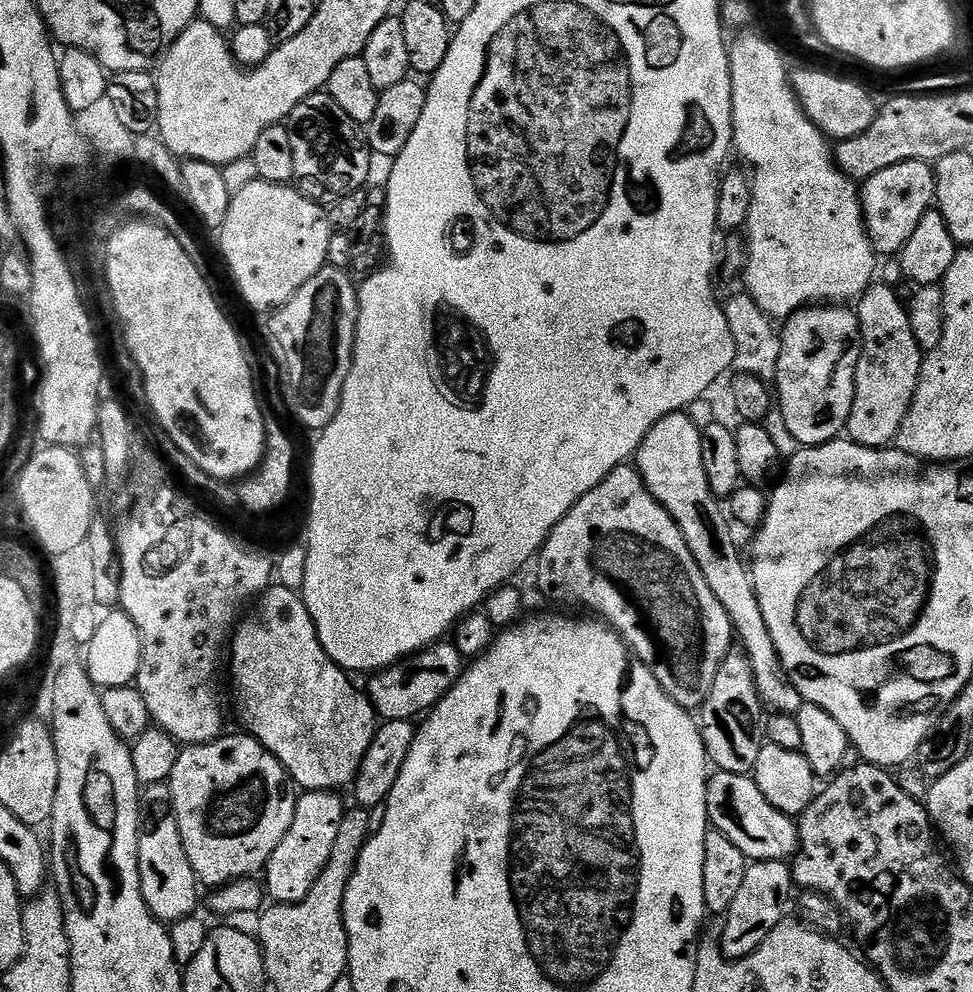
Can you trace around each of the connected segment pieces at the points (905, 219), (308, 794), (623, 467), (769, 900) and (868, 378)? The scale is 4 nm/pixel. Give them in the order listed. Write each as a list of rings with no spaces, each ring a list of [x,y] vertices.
[[[911,160],[898,162],[898,166],[886,166],[886,170],[878,170],[869,180],[862,184],[862,203],[864,206],[864,223],[868,225],[868,237],[872,246],[881,257],[895,257],[910,242],[910,234],[918,230],[918,222],[933,207],[936,199],[936,173],[933,165],[927,160]]]
[[[305,791],[297,799],[294,822],[290,822],[290,830],[286,830],[286,838],[278,842],[278,847],[270,854],[262,872],[262,884],[269,901],[277,904],[297,904],[302,902],[302,898],[306,898],[306,894],[310,894],[314,882],[318,882],[318,874],[326,870],[326,862],[330,862],[330,854],[334,854],[334,841],[338,839],[338,829],[342,827],[342,818],[346,811],[346,803],[344,804],[340,795],[339,791]]]
[[[625,462],[618,465],[606,479],[598,482],[598,486],[594,486],[594,490],[590,490],[590,494],[586,494],[572,507],[566,514],[566,518],[562,518],[562,522],[558,522],[558,526],[554,526],[554,530],[548,536],[548,541],[544,543],[544,547],[538,553],[538,559],[534,564],[535,568],[536,584],[540,587],[542,595],[549,596],[550,599],[557,600],[560,604],[577,604],[580,608],[589,608],[590,611],[597,612],[597,614],[592,614],[599,617],[603,623],[607,624],[609,628],[613,628],[624,639],[632,655],[637,656],[650,669],[654,678],[658,678],[662,690],[666,690],[666,694],[675,704],[689,710],[703,708],[706,698],[714,686],[714,678],[718,678],[718,666],[722,666],[722,662],[734,648],[734,633],[730,614],[726,614],[726,610],[722,610],[722,602],[718,602],[718,598],[714,598],[714,590],[710,590],[698,562],[692,558],[692,551],[682,530],[676,525],[672,515],[656,501],[654,494],[650,494],[640,472],[631,463]]]
[[[759,860],[749,863],[741,889],[730,910],[725,913],[725,922],[721,927],[720,949],[728,960],[741,960],[756,952],[776,925],[781,923],[784,919],[784,888],[791,889],[793,884],[791,867],[785,861]]]
[[[880,282],[873,283],[872,287],[866,289],[864,295],[860,297],[854,311],[860,317],[860,357],[856,367],[854,406],[850,410],[846,436],[855,444],[861,444],[867,448],[887,448],[895,441],[902,422],[914,402],[925,353],[921,351],[914,338],[905,301],[902,302],[896,297],[894,289],[887,288]]]

